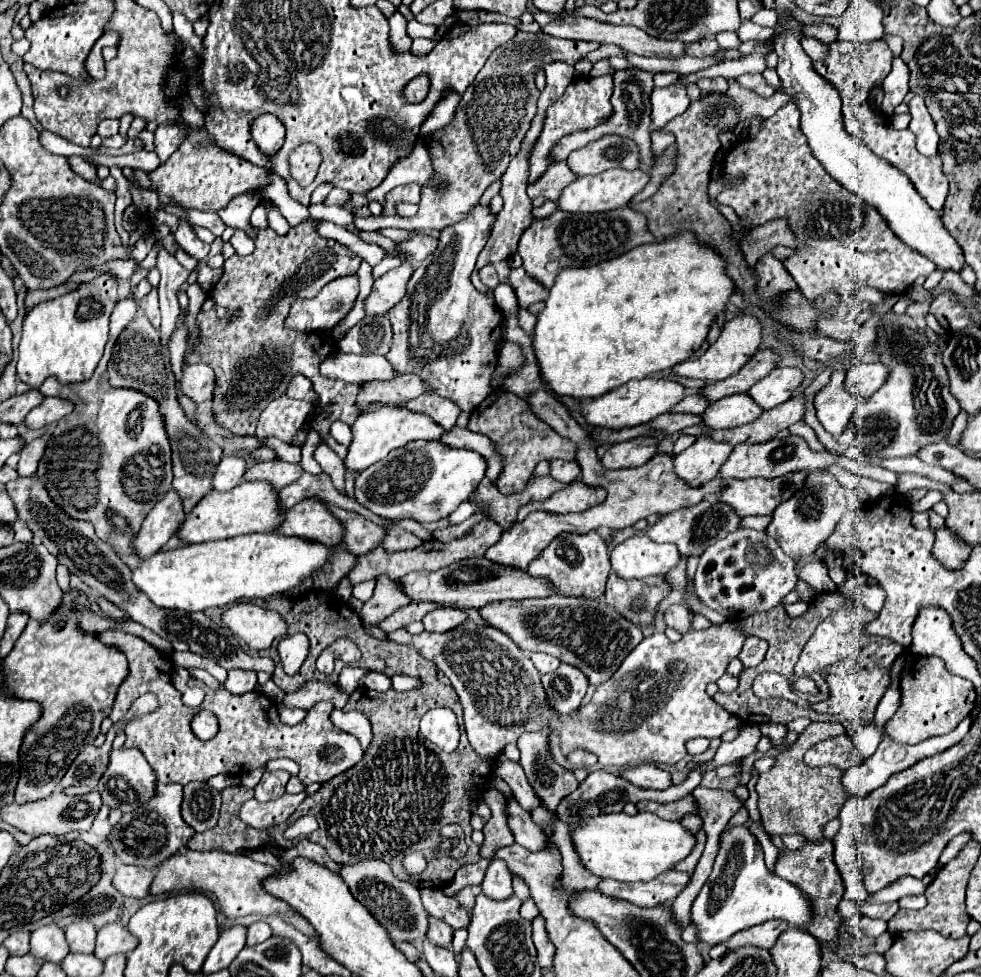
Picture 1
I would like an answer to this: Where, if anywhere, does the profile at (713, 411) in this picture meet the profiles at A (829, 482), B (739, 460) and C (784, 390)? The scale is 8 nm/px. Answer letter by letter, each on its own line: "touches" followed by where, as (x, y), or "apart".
A: apart
B: apart
C: touches (755, 401)

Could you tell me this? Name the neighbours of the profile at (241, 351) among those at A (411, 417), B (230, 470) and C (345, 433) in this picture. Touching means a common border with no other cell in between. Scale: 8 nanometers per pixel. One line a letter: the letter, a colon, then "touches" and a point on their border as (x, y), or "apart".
A: touches (355, 420)
B: apart
C: touches (340, 420)

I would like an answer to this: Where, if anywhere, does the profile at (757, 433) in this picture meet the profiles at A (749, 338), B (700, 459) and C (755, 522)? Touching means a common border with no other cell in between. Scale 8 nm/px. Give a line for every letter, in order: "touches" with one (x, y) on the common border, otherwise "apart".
A: apart
B: touches (718, 439)
C: apart

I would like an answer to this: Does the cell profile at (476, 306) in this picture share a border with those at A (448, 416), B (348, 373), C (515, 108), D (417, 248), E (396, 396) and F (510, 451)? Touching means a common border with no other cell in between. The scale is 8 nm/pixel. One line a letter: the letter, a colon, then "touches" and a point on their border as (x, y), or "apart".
A: touches (449, 399)
B: touches (391, 364)
C: touches (461, 220)
D: touches (429, 254)
E: touches (412, 373)
F: touches (482, 401)

